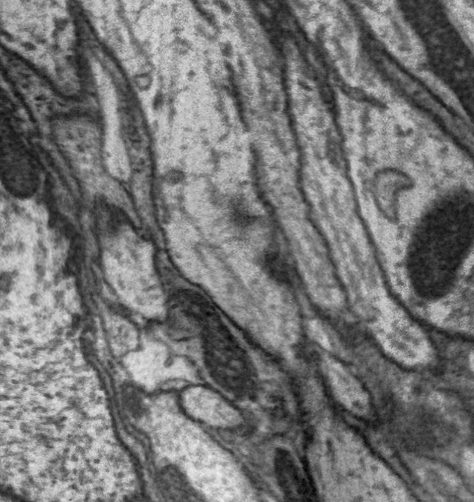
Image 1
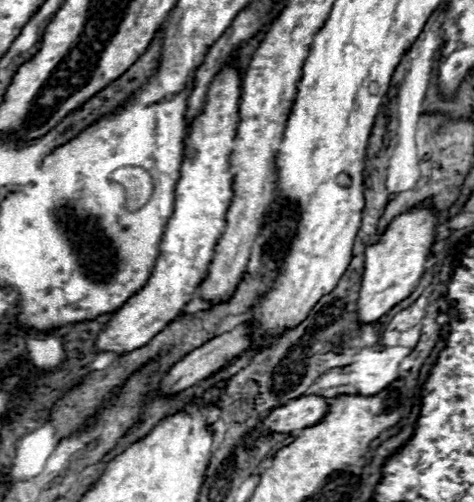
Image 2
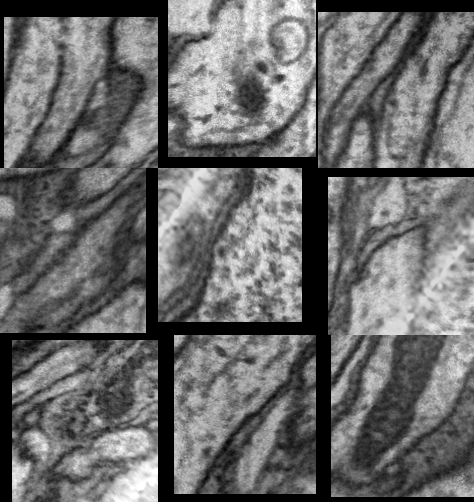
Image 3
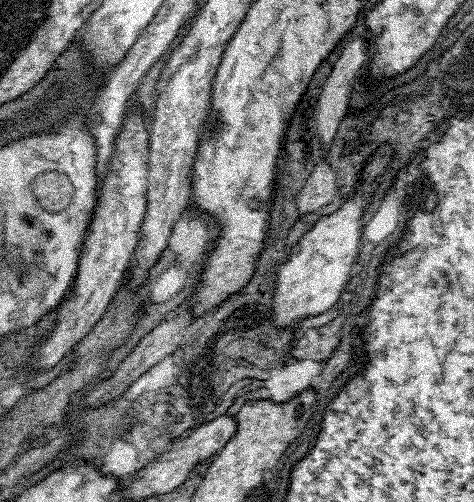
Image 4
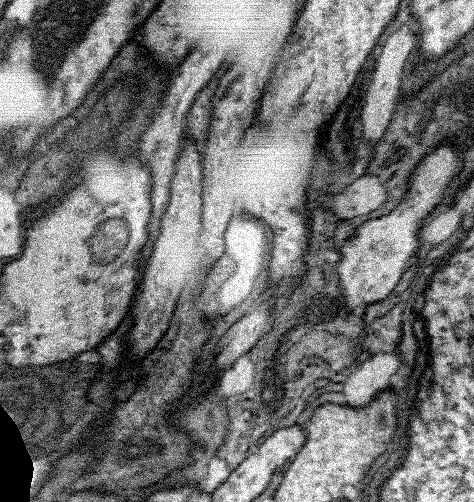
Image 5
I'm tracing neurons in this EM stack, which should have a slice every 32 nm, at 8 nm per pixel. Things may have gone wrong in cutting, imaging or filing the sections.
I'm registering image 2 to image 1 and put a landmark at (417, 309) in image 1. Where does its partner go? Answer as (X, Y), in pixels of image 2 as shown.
(116, 300)

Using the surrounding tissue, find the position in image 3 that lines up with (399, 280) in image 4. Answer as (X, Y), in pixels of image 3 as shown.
(440, 311)

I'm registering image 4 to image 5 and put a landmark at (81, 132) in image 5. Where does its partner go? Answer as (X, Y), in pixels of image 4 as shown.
(25, 108)

